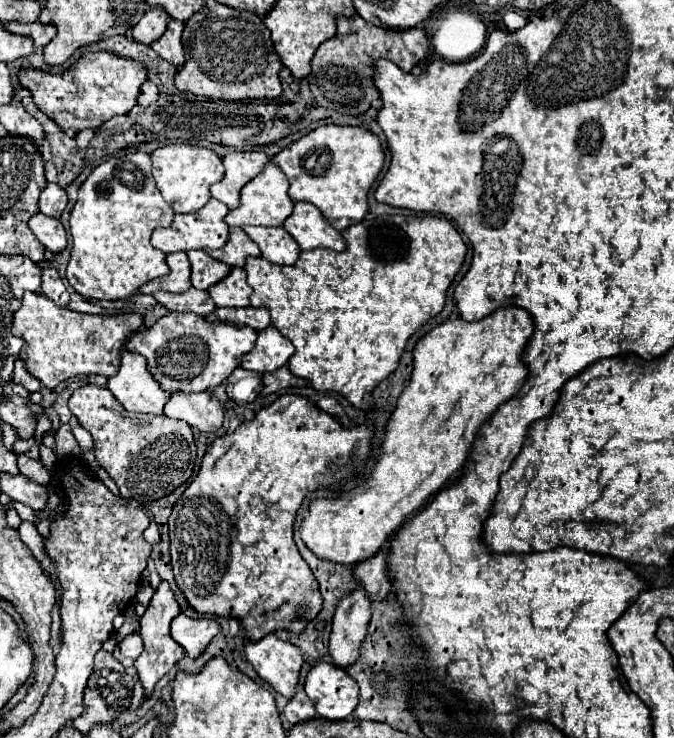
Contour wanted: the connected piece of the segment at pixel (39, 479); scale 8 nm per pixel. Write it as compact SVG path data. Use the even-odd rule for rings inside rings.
M19 455L18 459L19 473L23 473L25 477L29 477L31 481L35 483L41 483L41 485L49 485L51 481L51 473L47 467L43 467L43 463L39 459L31 459L27 455Z

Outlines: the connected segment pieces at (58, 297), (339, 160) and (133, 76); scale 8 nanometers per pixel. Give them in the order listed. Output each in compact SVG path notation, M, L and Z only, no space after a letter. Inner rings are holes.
M53 267L43 269L43 277L41 277L41 279L43 279L41 291L43 291L51 301L55 301L57 305L67 307L67 303L69 303L69 293L67 293L67 289L65 289L65 285L63 285L57 269L53 269Z
M339 125L317 127L271 157L271 163L289 179L291 201L313 203L337 231L345 231L347 227L363 221L367 213L367 193L375 183L383 161L385 155L381 143L371 131Z
M85 53L71 69L61 75L51 75L35 69L23 69L19 73L23 87L31 91L35 105L53 119L63 131L79 133L83 129L99 129L115 115L127 115L141 93L141 85L147 81L147 69L137 61L115 57L115 53Z

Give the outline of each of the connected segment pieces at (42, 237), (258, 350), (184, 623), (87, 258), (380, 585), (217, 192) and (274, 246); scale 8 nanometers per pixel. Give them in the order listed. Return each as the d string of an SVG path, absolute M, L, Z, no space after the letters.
M37 213L35 217L31 217L29 227L33 231L33 235L51 251L51 253L61 253L67 247L67 233L61 225L59 219L47 217L43 213Z
M267 327L259 333L255 347L243 355L241 367L255 373L273 373L289 361L293 351L289 339L283 339L275 327Z
M179 613L171 623L171 637L187 651L191 659L197 659L217 633L219 625L213 619L191 619Z
M135 151L125 157L111 157L85 179L79 189L79 199L71 211L71 237L73 249L67 265L67 281L83 299L127 299L137 293L139 287L149 283L151 279L163 277L169 273L165 253L151 245L151 233L157 227L169 227L173 223L173 209L163 201L163 195L155 187L155 179L151 175L151 157L143 151Z
M387 549L363 561L359 567L353 567L353 577L361 589L365 589L369 601L383 601L393 591L387 579Z
M231 151L229 155L223 157L225 177L223 181L211 185L211 195L221 203L225 203L229 209L237 209L243 185L247 185L253 177L257 177L267 165L267 161L269 157L261 151L251 151L251 153Z
M247 227L245 233L259 245L263 257L277 265L293 265L301 247L283 227Z

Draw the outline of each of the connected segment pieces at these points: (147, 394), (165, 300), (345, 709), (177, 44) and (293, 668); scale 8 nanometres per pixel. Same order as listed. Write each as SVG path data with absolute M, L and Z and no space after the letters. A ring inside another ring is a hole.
M129 351L121 353L121 367L107 381L107 389L125 407L125 411L131 413L163 415L163 407L171 397L155 385L151 373L147 373L143 357Z
M189 289L185 293L167 293L167 291L157 291L153 295L165 309L169 311L191 311L195 315L209 315L215 309L215 303L211 301L207 291L199 289Z
M317 663L305 679L305 693L313 701L317 715L329 721L347 719L357 707L357 683L331 663Z
M169 21L169 27L167 27L167 33L155 41L153 51L165 59L167 63L175 65L177 69L183 67L185 63L185 57L183 57L183 43L181 43L181 33L183 33L183 23L181 21Z
M267 635L257 643L245 641L245 655L265 683L285 699L295 697L299 673L305 663L299 647L281 641L277 635Z

